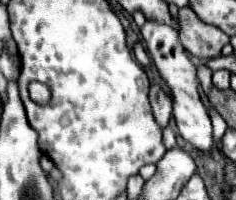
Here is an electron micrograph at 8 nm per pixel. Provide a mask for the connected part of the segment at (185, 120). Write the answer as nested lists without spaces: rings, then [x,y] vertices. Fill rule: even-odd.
[[[149,19],[141,27],[141,35],[145,39],[147,53],[151,55],[155,67],[159,69],[161,77],[165,79],[165,83],[171,89],[171,95],[173,95],[173,117],[175,117],[175,123],[177,123],[177,129],[179,129],[181,137],[185,141],[189,141],[191,145],[195,145],[205,155],[213,153],[213,149],[215,149],[213,127],[211,127],[211,119],[207,115],[207,109],[205,109],[205,105],[201,101],[201,95],[199,95],[197,67],[191,61],[191,57],[187,57],[187,51],[183,49],[177,31],[171,25],[167,25],[167,23],[159,23],[159,21],[151,21]]]

